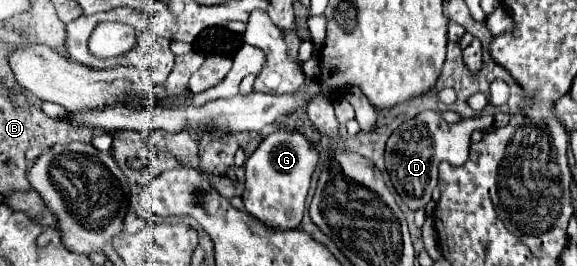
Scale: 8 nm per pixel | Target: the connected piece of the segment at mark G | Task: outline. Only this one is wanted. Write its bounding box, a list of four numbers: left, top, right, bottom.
[241,129,317,229]

